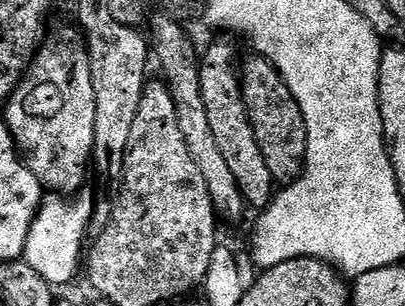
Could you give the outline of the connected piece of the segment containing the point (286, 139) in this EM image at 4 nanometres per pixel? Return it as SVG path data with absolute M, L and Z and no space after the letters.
M251 53L248 59L246 56L242 60L239 80L245 109L249 113L257 145L261 145L265 165L269 165L269 173L276 184L294 183L303 171L303 162L307 160L307 130L301 105L297 105L293 93L289 93L289 85L285 85L279 70L261 54Z

